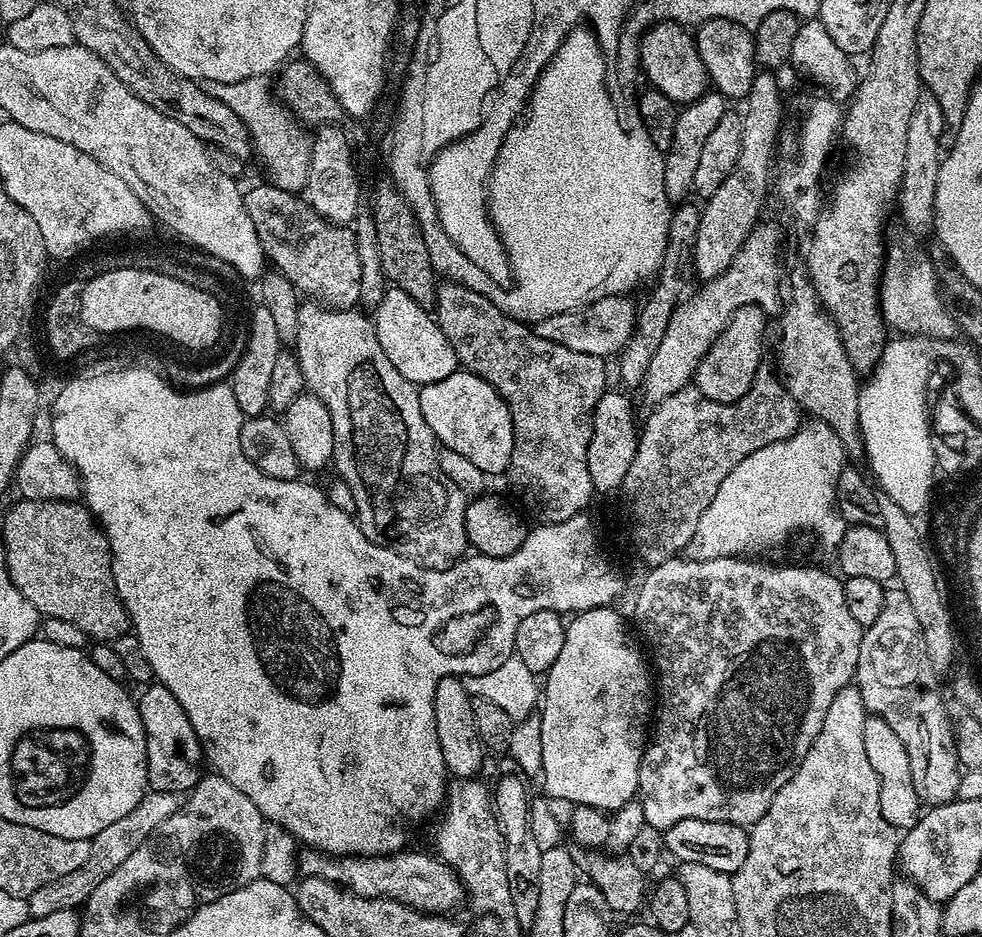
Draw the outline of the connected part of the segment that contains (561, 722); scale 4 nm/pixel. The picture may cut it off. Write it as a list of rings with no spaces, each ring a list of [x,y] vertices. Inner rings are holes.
[[[615,607],[591,608],[585,612],[573,615],[567,621],[564,629],[564,655],[562,666],[552,669],[550,679],[552,679],[552,726],[550,722],[550,734],[545,734],[542,738],[542,779],[544,778],[544,788],[553,801],[569,800],[569,805],[575,806],[585,804],[601,808],[603,812],[613,814],[620,807],[631,800],[637,799],[640,790],[640,760],[644,757],[646,747],[646,733],[650,728],[650,717],[654,712],[654,676],[650,671],[649,661],[632,645],[632,640],[628,637],[628,628],[624,625],[622,617],[616,613]]]

